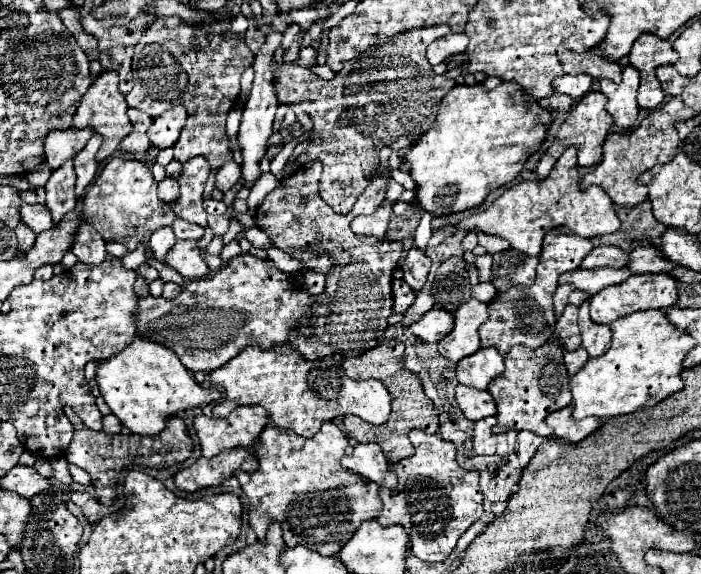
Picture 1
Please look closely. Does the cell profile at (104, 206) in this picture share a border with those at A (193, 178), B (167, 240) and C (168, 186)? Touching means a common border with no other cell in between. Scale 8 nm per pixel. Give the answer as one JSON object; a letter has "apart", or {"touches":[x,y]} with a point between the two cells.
{"A":{"touches":[172,210]},"B":{"touches":[156,231]},"C":{"touches":[160,196]}}

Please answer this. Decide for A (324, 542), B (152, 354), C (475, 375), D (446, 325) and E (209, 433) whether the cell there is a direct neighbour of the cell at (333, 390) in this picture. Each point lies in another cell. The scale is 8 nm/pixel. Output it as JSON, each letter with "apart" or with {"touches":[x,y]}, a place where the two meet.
{"A":{"touches":[298,433]},"B":{"touches":[220,390]},"C":"apart","D":"apart","E":{"touches":[246,404]}}

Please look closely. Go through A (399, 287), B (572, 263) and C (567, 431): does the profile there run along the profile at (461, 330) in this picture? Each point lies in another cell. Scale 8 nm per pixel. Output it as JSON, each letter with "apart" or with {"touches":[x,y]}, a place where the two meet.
{"A":"apart","B":{"touches":[481,325]},"C":"apart"}

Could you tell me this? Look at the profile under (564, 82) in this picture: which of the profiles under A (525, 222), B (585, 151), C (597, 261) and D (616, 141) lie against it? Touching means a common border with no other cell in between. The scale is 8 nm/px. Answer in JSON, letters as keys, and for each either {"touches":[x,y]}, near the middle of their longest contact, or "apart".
{"A":"apart","B":{"touches":[583,94]},"C":"apart","D":"apart"}

